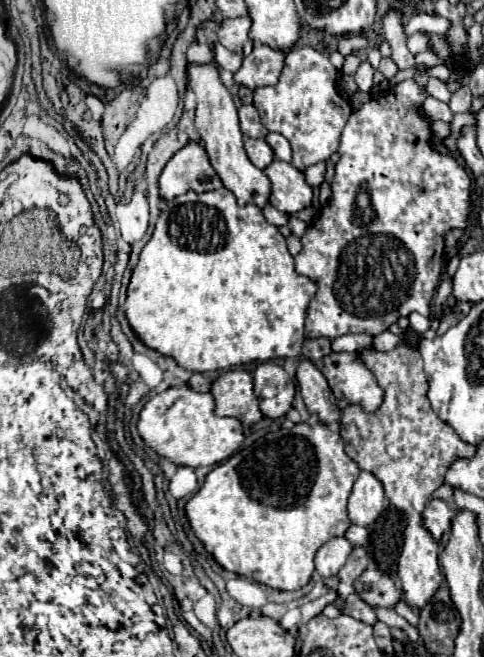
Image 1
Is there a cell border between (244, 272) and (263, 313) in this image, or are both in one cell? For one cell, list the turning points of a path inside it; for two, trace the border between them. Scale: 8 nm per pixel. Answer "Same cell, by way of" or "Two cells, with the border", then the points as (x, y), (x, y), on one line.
Same cell, by way of (241, 297)

